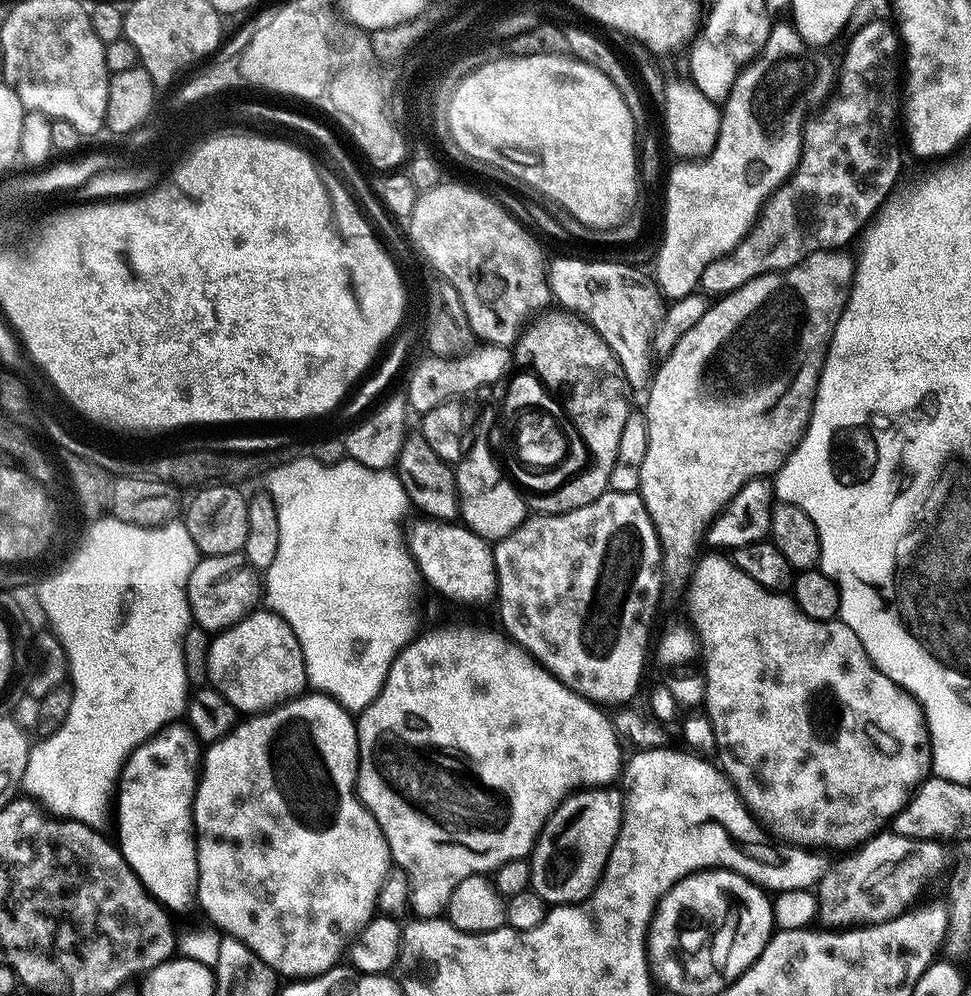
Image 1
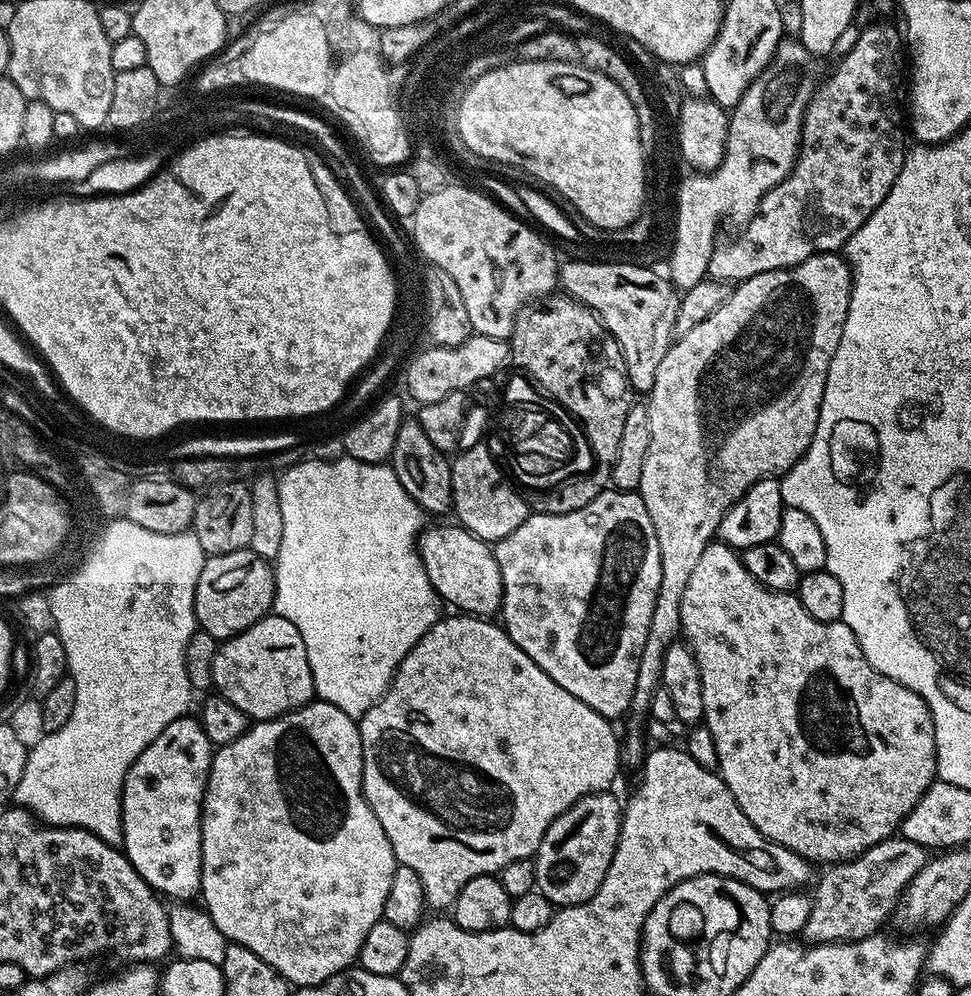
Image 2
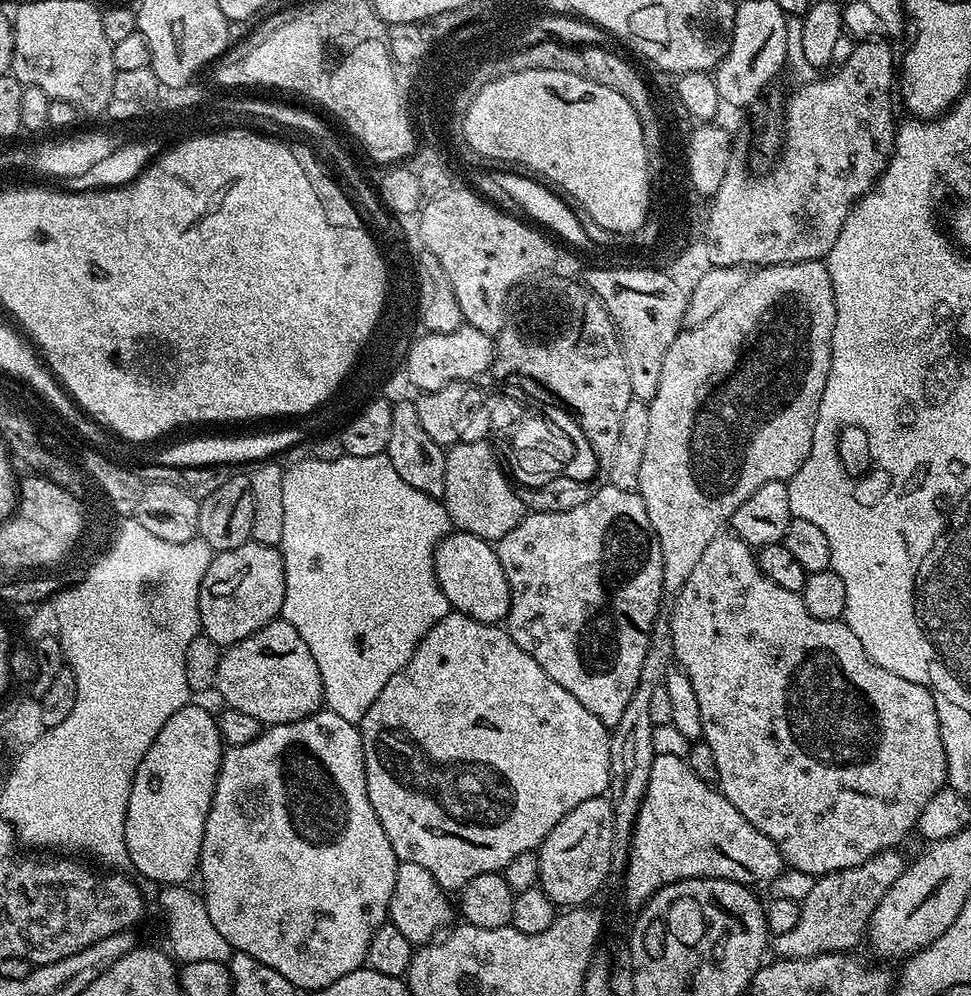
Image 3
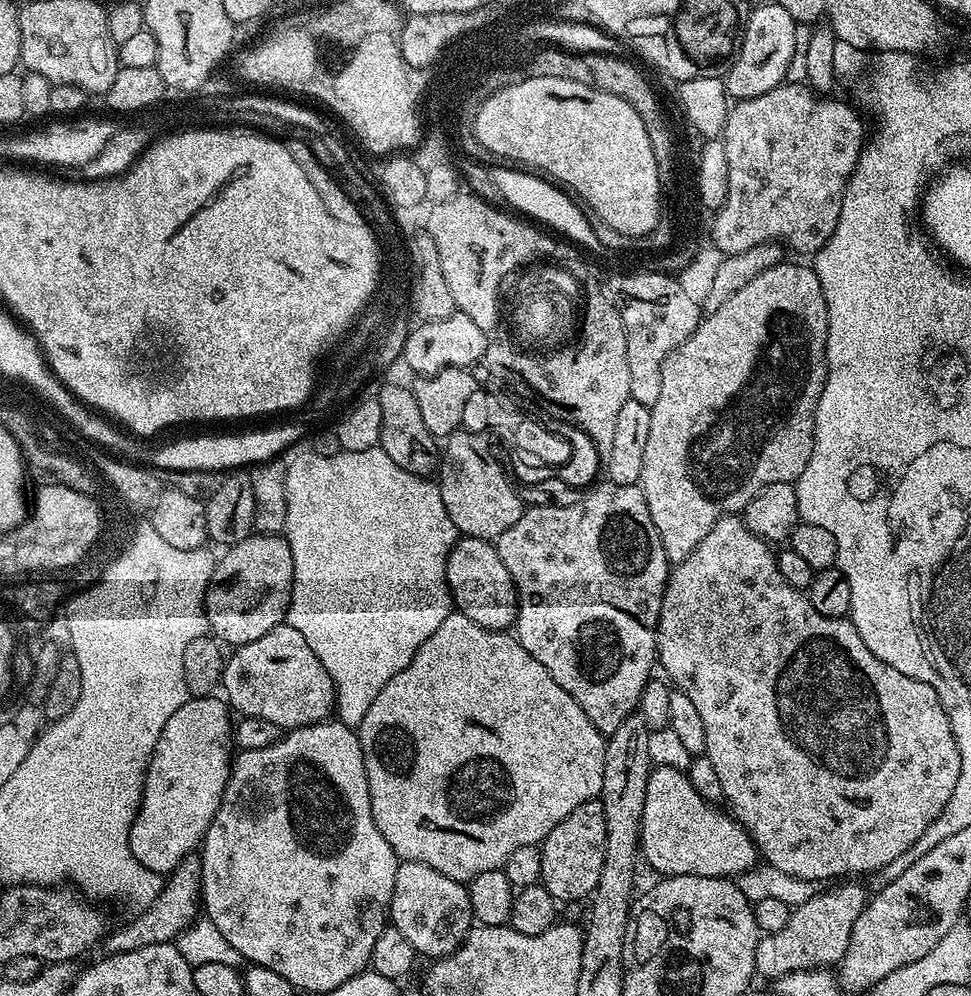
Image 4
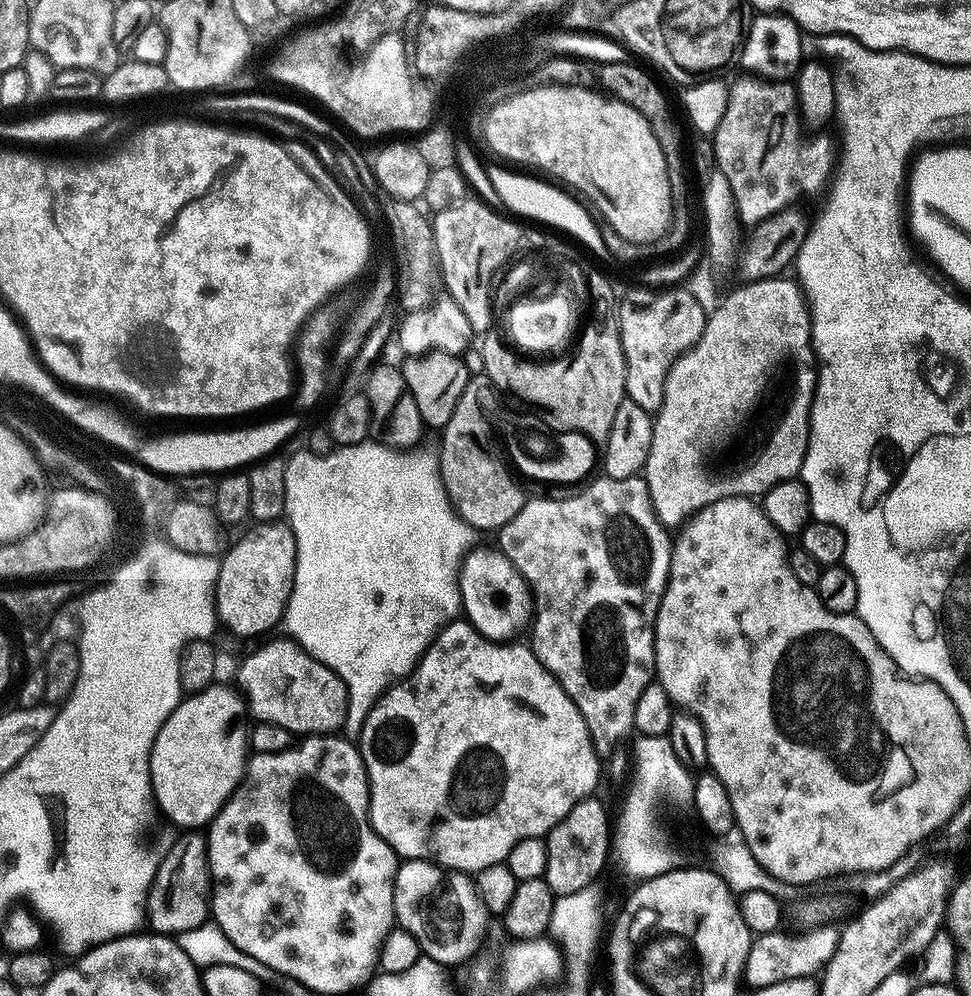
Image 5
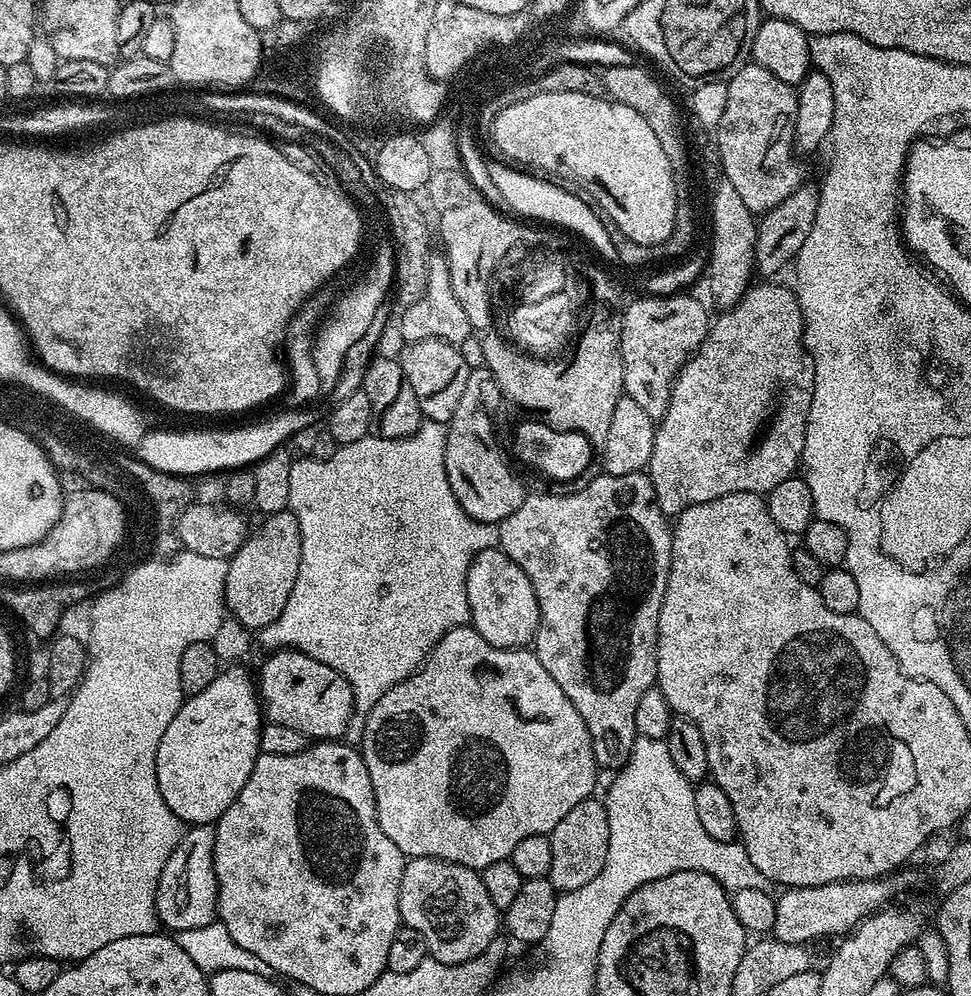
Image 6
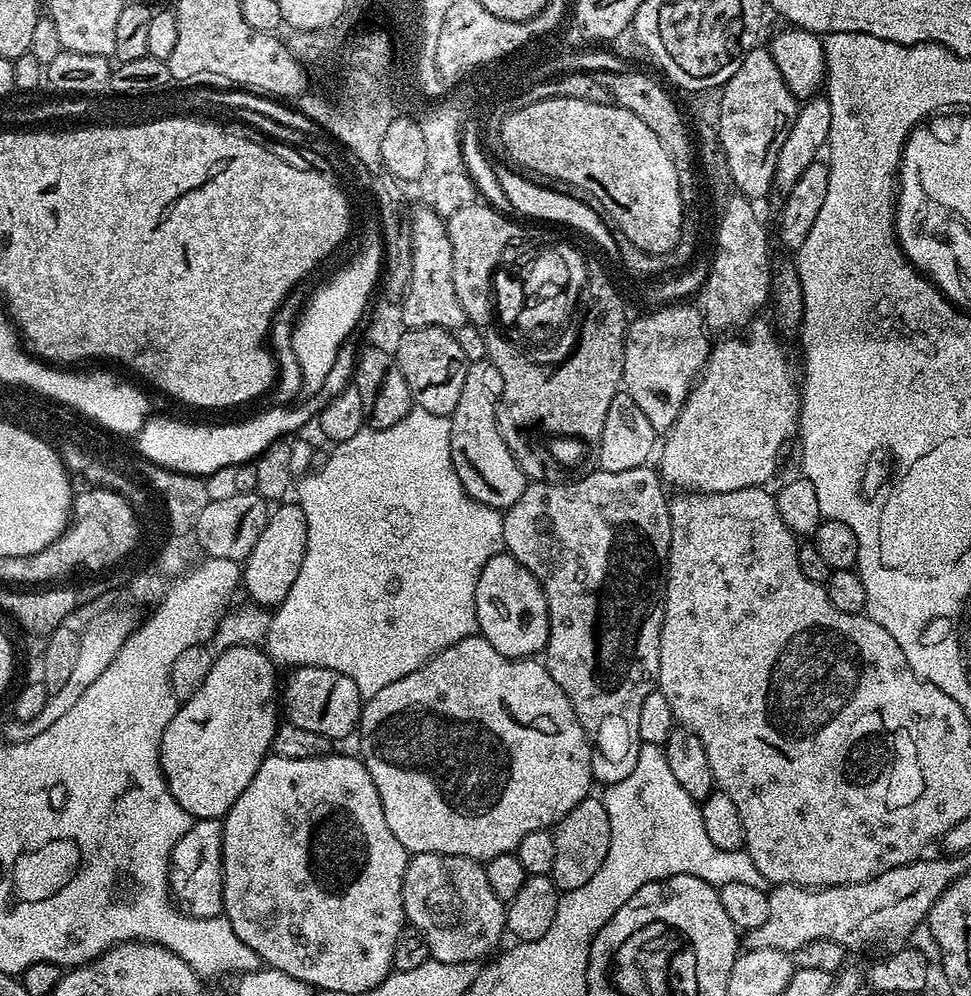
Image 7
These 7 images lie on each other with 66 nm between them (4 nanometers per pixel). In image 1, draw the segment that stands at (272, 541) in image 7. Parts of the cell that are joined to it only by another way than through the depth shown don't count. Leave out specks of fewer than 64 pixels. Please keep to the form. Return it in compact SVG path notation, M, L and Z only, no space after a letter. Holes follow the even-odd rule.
M240 552L197 559L188 579L187 590L188 607L192 610L192 619L209 634L234 627L238 621L257 607L256 599L261 599L262 596L261 581L247 558Z

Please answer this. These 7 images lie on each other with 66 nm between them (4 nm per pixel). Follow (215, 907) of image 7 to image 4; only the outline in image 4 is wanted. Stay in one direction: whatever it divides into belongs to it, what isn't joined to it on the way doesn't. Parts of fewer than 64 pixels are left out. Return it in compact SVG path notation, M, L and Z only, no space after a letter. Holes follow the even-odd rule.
M191 856L169 873L160 891L156 893L154 902L145 911L133 915L133 920L126 921L117 932L109 931L103 937L103 951L113 956L119 952L142 950L142 946L171 943L176 938L176 933L183 933L195 921L200 910L201 898L200 861L197 857Z

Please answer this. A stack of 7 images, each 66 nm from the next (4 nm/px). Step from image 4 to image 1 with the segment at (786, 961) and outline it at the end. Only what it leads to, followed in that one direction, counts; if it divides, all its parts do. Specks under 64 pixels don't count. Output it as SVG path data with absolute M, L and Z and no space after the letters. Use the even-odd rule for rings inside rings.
M891 830L881 831L871 836L858 850L853 851L840 865L829 869L818 885L818 920L829 929L838 930L843 926L863 926L865 924L881 924L883 920L892 920L901 916L921 899L920 891L927 886L948 864L948 852L939 840L915 840L905 836L897 836Z

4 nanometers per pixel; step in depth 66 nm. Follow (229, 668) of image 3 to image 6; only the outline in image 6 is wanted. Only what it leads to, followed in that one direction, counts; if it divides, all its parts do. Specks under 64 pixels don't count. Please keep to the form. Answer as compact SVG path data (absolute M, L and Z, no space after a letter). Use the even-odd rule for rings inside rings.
M276 650L272 656L260 668L260 680L258 676L258 696L262 701L262 712L271 723L291 726L293 730L302 730L302 734L316 742L336 742L348 728L352 720L352 707L358 704L357 693L338 674L338 670L330 670L322 662L310 658L306 654L295 650Z

